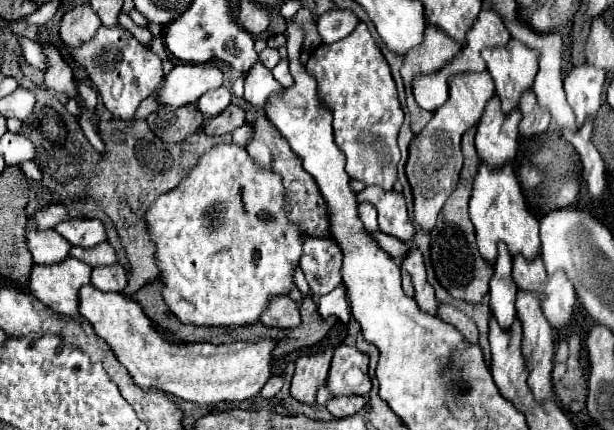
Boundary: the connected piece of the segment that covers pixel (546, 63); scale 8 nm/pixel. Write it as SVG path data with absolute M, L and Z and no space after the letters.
M507 23L511 35L519 41L523 41L527 47L533 47L535 51L539 51L539 73L535 77L533 83L533 93L537 95L537 103L539 107L545 107L551 115L551 129L561 133L563 129L573 131L575 129L575 115L565 99L565 91L563 91L563 73L561 73L561 49L563 49L563 41L557 33L553 35L539 35L533 29L525 27L525 25L517 25L517 23Z

